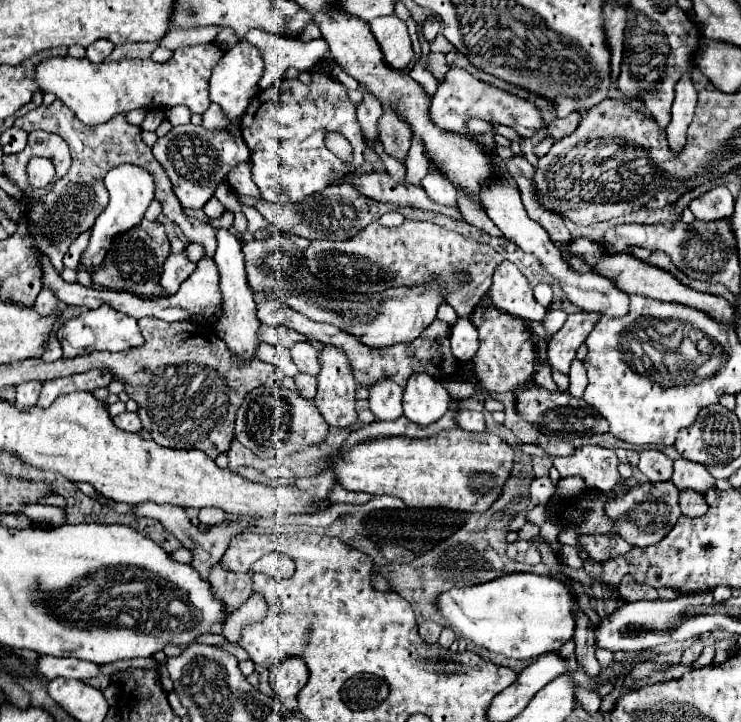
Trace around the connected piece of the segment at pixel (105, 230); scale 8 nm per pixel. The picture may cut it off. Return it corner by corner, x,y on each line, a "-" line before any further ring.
118,165
118,167
114,167
106,175
104,183
106,183
106,189
110,193
110,203
100,213
100,217
96,219
96,223
94,223
94,227
90,231
90,243
88,243
88,247
80,255
80,267
84,271
88,271
88,273
92,273
92,271
102,267
102,261
104,261
106,253
110,251
110,247
114,243
114,237
118,237
118,235
122,235
122,233
126,233
126,231
130,231
130,229
140,225
148,205
154,199
152,175
146,173
146,169
136,167
136,165

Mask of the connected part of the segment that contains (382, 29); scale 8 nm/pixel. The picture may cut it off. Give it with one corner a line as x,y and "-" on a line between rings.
386,15
370,21
370,29
382,49
384,63
396,71
410,67
414,51
406,31
406,23
396,15

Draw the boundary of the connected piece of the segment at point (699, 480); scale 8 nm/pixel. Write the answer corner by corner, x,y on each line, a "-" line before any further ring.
678,459
678,461
674,461
672,483
680,491
682,489
692,489
692,491
698,491
698,493
706,493
706,489
714,487
714,477
700,463

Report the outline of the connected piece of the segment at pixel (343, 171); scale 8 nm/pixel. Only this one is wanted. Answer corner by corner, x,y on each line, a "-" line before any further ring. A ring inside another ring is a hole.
322,73
312,75
312,85
305,85
298,79
283,80
266,91
260,91
242,115
240,129
252,151
252,181
258,185
266,201
278,205
302,201
306,195
354,173
364,161
362,153
366,145
356,121
356,105
348,99
342,83
-
330,131
344,135
352,145
350,163
338,159
324,145
324,137

